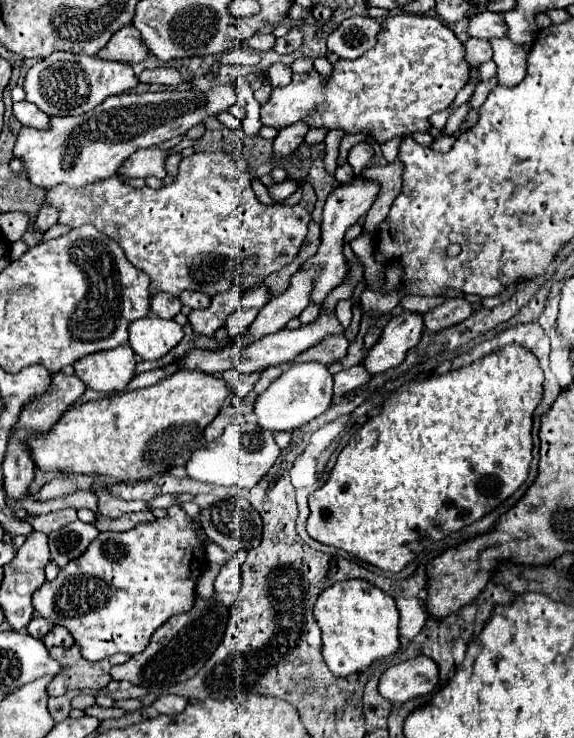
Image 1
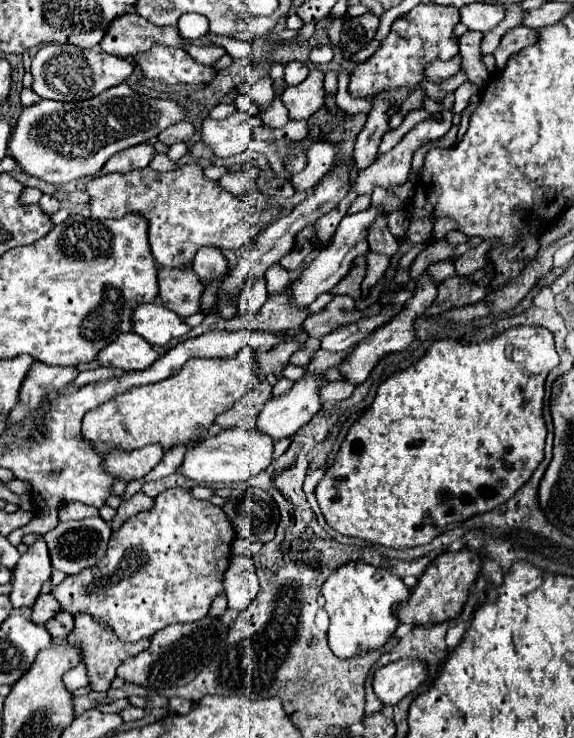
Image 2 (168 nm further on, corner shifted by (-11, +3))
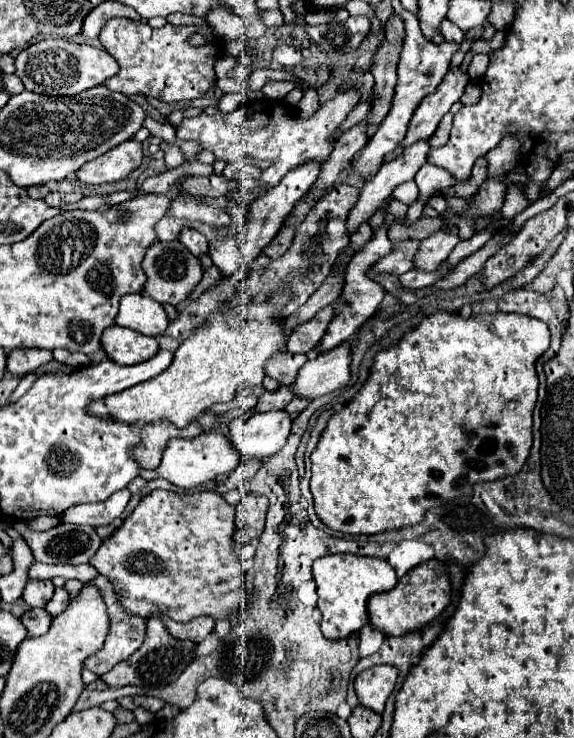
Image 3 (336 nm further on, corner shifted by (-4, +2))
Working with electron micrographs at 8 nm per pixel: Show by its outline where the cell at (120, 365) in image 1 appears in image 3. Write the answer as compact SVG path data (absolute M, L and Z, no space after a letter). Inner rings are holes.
M117 324L105 330L101 342L109 360L115 360L117 364L139 364L159 352L159 344L153 336L145 336Z

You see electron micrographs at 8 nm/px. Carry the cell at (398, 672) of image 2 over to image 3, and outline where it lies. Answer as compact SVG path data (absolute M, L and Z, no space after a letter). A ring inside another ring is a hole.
M379 664L357 674L353 684L361 706L381 714L389 694L395 688L395 680L397 680L397 668L389 664Z

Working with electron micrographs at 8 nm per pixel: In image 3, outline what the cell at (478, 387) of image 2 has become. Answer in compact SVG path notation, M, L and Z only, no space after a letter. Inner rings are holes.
M437 310L425 316L419 326L405 332L397 344L393 344L391 348L379 350L373 360L373 366L369 368L367 382L361 386L355 398L339 414L329 418L325 430L319 436L317 448L311 454L311 494L313 494L315 512L321 518L321 522L343 534L377 534L385 530L395 530L409 524L417 524L419 518L423 518L425 510L445 502L445 498L441 496L455 498L459 494L469 494L471 486L479 480L499 480L499 478L517 474L523 468L533 444L531 414L537 400L535 360L547 348L549 348L549 328L545 322L537 318L517 314L517 312L471 314L469 318L463 318L459 312Z

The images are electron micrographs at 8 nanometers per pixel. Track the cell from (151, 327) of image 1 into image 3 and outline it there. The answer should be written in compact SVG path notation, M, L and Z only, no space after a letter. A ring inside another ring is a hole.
M135 292L135 294L125 294L121 298L115 322L119 326L133 328L141 334L157 336L165 332L169 318L157 300L153 300L145 292Z

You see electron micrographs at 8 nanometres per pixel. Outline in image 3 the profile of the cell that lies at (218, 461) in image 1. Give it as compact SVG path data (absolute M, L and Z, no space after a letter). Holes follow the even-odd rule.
M203 432L195 438L171 438L163 452L161 464L155 470L145 470L141 476L147 480L163 478L179 488L189 490L189 488L215 480L215 476L219 476L219 474L229 476L239 464L241 464L241 458L237 458L237 450L233 450L233 446L229 446L227 436L223 436L219 432Z

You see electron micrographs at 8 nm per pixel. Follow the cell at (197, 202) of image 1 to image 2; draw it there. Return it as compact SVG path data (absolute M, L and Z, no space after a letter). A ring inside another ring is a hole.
M196 163L182 165L176 171L158 173L154 169L144 169L136 173L106 173L98 175L88 181L86 191L90 195L90 211L94 219L122 219L124 215L140 215L148 221L148 243L150 251L160 267L168 269L184 269L192 265L200 247L214 247L214 249L230 249L236 251L252 241L266 225L272 225L280 219L282 209L270 203L258 189L252 189L246 195L228 193L218 185L218 181L206 179L204 169Z

